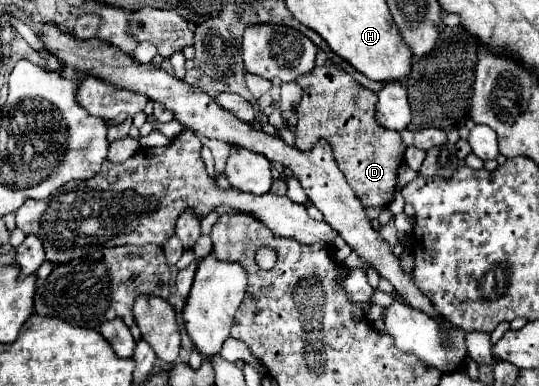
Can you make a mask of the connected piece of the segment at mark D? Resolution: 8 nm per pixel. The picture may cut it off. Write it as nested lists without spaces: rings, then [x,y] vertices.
[[[318,49],[316,65],[310,73],[296,81],[304,89],[304,97],[296,107],[296,147],[312,149],[316,139],[326,139],[334,151],[334,159],[344,173],[348,185],[364,207],[386,207],[396,193],[398,169],[404,161],[406,145],[398,131],[386,129],[376,121],[376,93],[362,87],[340,65],[330,63],[328,55]]]

